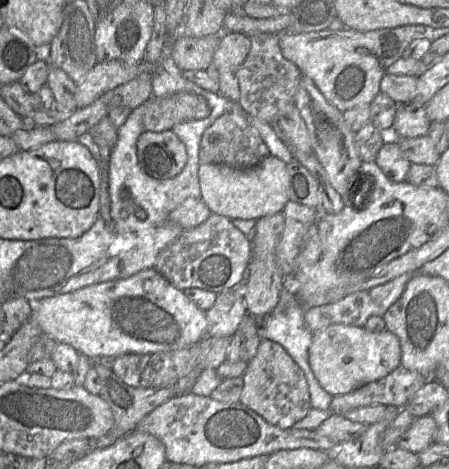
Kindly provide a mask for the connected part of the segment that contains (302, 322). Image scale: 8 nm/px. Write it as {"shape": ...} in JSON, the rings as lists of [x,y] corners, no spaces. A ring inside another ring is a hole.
{"shape":[[[406,272],[397,278],[369,290],[356,291],[346,297],[326,305],[304,309],[301,300],[297,298],[293,287],[295,278],[293,274],[283,278],[283,289],[278,304],[268,314],[267,322],[259,330],[261,339],[268,339],[279,343],[298,364],[304,373],[310,394],[311,407],[318,410],[329,410],[333,396],[327,393],[315,378],[309,365],[309,348],[314,333],[327,328],[332,324],[344,324],[364,327],[371,316],[382,317],[386,311],[401,297],[407,283],[416,272]]]}

